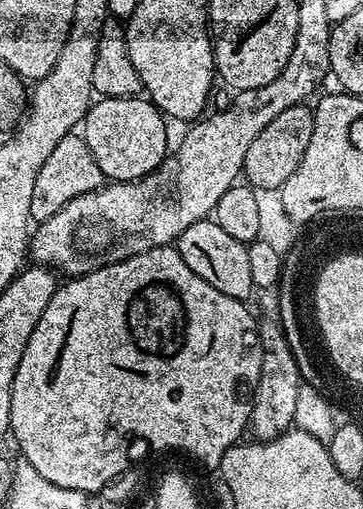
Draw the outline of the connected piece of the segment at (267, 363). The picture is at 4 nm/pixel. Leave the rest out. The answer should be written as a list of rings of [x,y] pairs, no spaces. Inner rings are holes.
[[[275,317],[261,321],[260,347],[262,348],[262,372],[258,376],[258,388],[252,401],[250,434],[257,442],[269,442],[293,429],[294,408],[298,405],[298,388],[302,379],[294,352],[284,335],[284,330]]]

